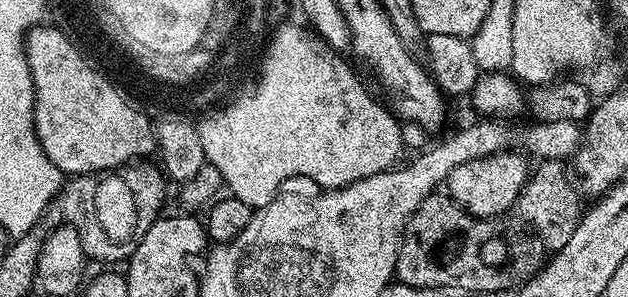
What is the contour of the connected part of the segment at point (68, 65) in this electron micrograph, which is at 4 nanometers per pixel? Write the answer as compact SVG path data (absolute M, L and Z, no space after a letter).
M37 24L24 39L24 51L30 64L32 83L36 93L34 120L36 134L40 137L42 152L54 160L54 164L66 176L81 174L101 175L105 172L116 172L123 162L131 163L140 160L143 154L157 149L154 122L147 113L133 106L119 95L109 79L94 69L84 58L76 43L72 42L60 29L52 24Z

